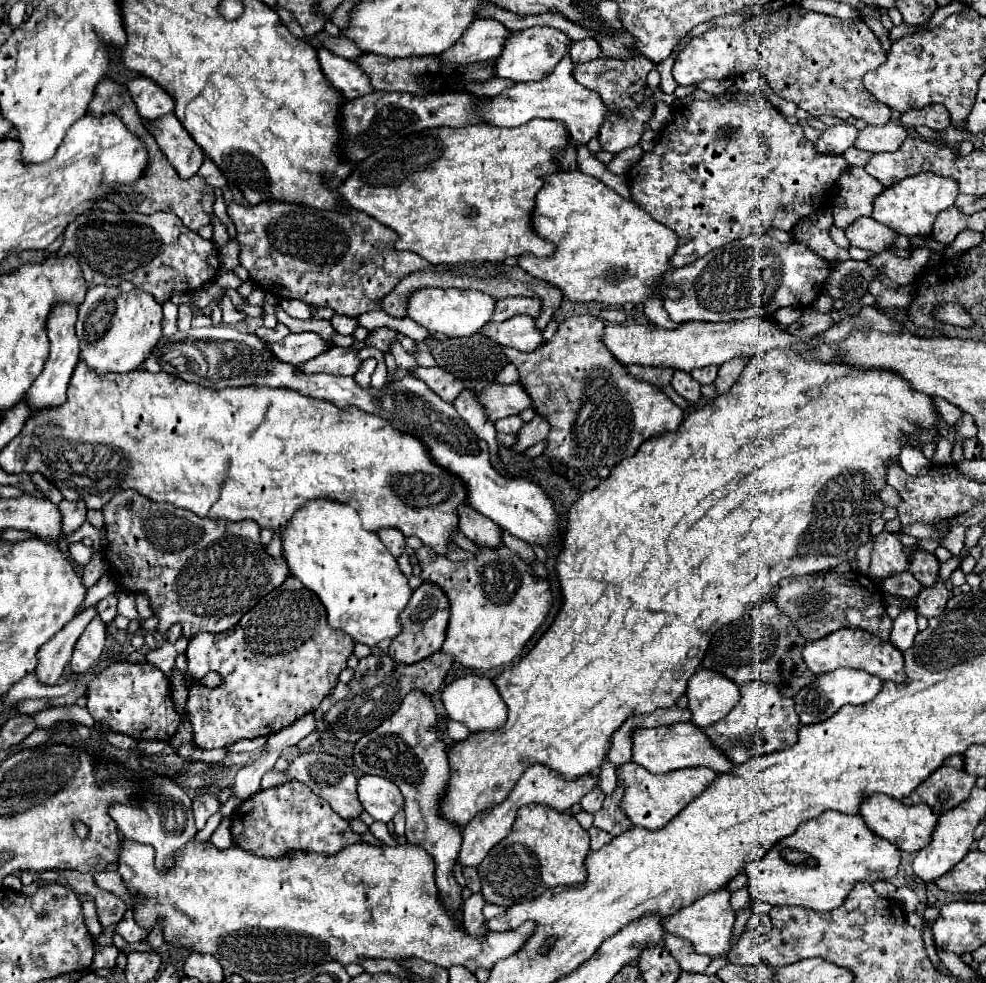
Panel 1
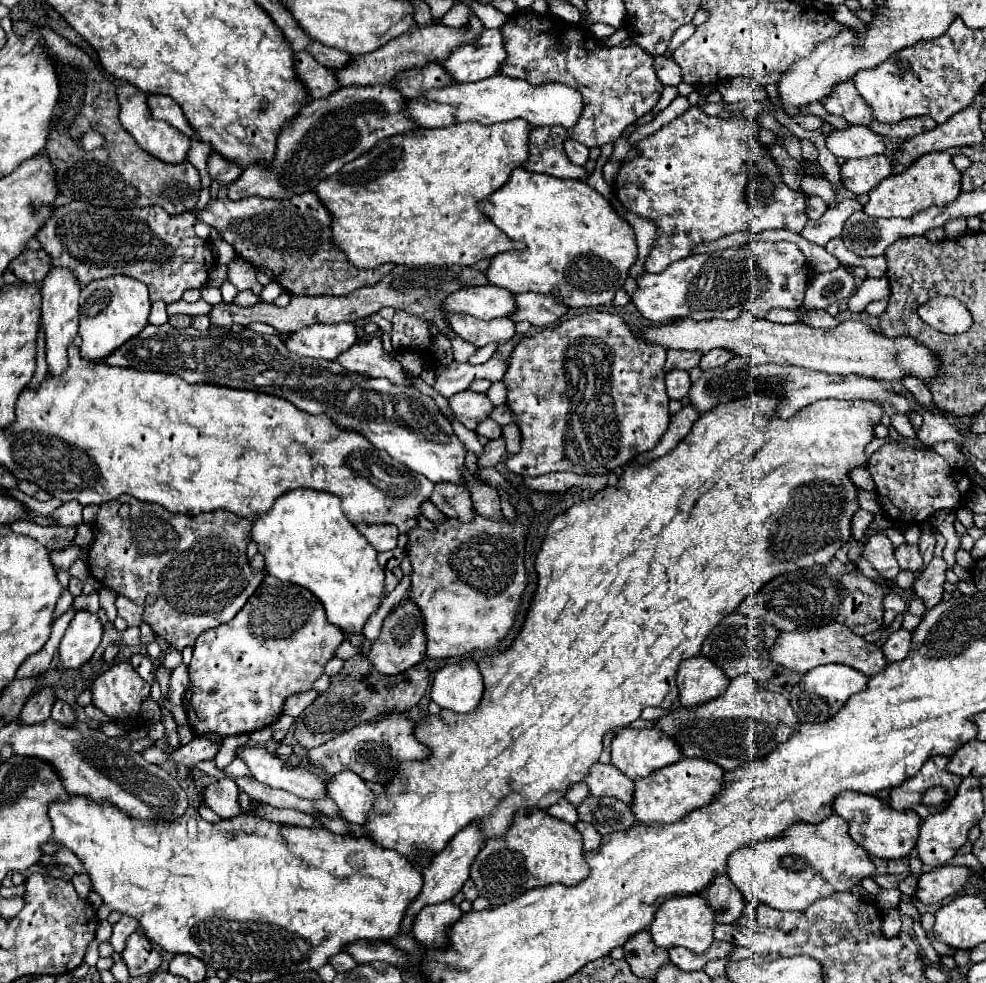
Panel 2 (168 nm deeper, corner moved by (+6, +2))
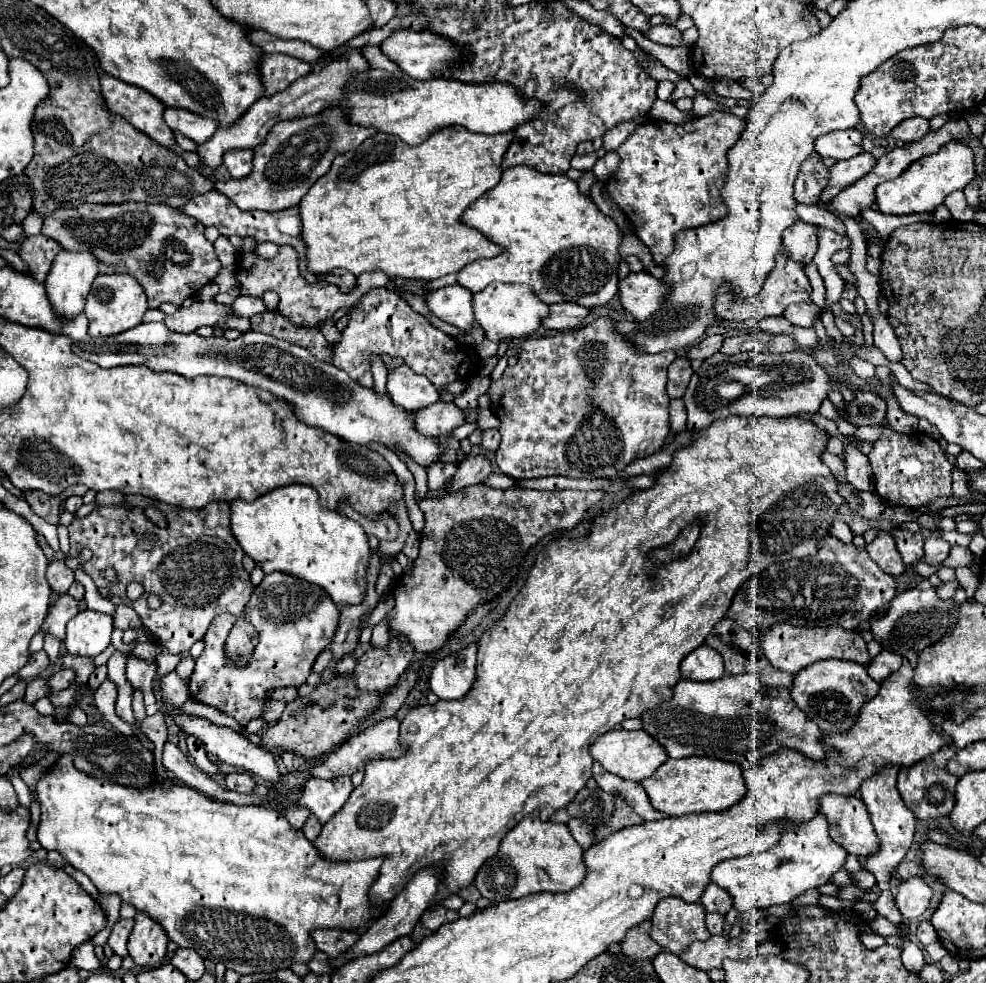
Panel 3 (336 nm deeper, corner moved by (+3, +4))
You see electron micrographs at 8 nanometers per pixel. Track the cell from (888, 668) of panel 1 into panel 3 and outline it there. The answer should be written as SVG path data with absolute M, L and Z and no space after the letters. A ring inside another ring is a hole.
M774 624L768 634L760 636L760 648L764 650L766 658L770 664L778 670L798 674L806 666L818 662L818 660L828 660L828 658L838 658L838 660L850 660L858 662L862 666L870 664L870 654L866 648L866 642L862 636L854 630L846 630L842 626L828 626L828 628L798 628L790 624Z

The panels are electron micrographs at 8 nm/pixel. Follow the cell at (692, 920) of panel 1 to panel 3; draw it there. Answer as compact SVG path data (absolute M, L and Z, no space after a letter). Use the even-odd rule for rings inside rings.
M674 896L660 900L652 916L650 936L672 954L680 954L696 940L708 940L704 906Z

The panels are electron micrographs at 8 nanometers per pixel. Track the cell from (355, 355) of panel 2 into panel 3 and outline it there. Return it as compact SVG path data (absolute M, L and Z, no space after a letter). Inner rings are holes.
M406 364L388 370L386 390L390 392L392 402L406 410L420 410L440 400L436 386L428 378L414 374Z

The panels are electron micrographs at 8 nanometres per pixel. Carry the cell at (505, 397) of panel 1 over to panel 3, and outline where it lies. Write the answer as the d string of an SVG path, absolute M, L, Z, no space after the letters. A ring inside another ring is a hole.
M438 400L416 412L416 426L426 436L448 436L464 422L466 416L454 402Z

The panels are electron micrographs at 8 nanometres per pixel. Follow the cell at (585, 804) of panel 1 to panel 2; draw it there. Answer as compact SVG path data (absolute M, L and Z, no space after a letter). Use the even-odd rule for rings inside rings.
M593 764L589 776L585 778L585 784L591 790L591 796L613 796L623 800L627 806L631 806L633 800L633 782L615 770L611 764Z

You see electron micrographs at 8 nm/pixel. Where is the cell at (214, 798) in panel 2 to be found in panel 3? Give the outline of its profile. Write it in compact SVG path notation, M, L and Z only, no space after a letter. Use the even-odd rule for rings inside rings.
M236 772L236 774L228 774L226 776L226 788L228 790L236 790L236 792L244 792L244 794L250 794L254 790L256 782L252 780L252 776L248 774L242 774L242 772Z

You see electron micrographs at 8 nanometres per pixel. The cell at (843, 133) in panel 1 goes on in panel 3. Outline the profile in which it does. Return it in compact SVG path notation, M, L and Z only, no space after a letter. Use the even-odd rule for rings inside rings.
M810 154L796 176L794 186L794 198L804 204L818 204L820 192L828 186L830 180L830 168L822 162L820 154Z

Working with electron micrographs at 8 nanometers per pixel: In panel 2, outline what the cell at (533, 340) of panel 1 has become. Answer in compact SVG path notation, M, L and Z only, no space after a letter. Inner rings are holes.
M447 314L447 320L457 336L481 348L491 342L505 344L515 336L515 324L511 320L491 320L483 322L467 314Z

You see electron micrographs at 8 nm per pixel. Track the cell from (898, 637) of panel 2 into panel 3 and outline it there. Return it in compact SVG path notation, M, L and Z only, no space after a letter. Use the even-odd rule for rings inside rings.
M882 650L868 666L868 674L876 680L882 682L882 678L888 678L892 672L896 672L902 664L900 654L892 654L892 650Z

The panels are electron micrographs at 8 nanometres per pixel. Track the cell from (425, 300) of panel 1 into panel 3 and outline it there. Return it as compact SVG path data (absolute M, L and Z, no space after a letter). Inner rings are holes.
M494 282L486 286L482 292L472 294L472 306L474 306L474 316L488 332L488 338L498 342L502 338L520 338L520 336L532 336L536 328L540 328L540 318L548 314L548 306L530 290L530 286L522 284L504 284L504 282Z

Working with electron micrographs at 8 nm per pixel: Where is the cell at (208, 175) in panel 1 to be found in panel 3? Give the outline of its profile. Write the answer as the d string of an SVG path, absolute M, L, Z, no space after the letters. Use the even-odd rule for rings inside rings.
M228 150L224 152L224 166L232 178L242 178L250 174L252 168L252 150Z

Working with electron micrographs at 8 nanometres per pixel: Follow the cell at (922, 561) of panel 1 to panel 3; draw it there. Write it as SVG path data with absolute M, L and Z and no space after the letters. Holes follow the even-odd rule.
M896 530L894 538L906 566L912 566L924 558L924 536L920 532L914 534L908 530Z

